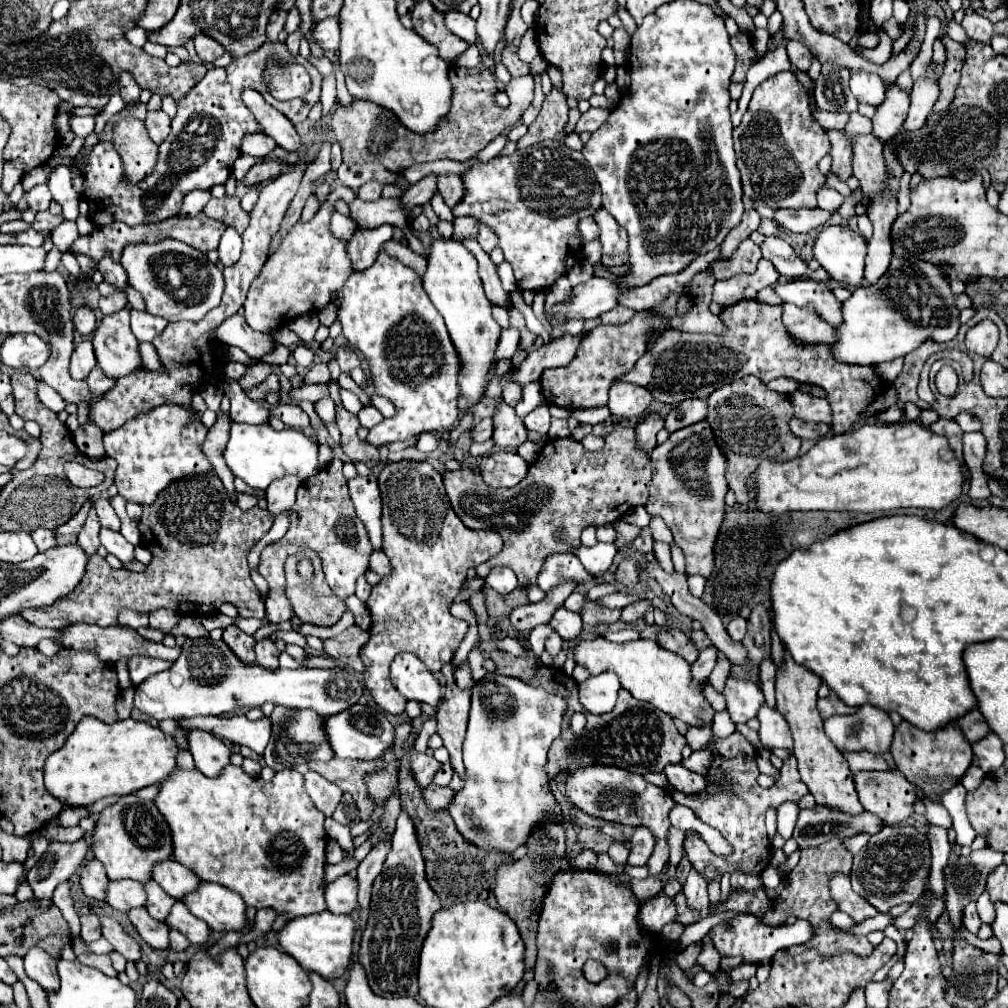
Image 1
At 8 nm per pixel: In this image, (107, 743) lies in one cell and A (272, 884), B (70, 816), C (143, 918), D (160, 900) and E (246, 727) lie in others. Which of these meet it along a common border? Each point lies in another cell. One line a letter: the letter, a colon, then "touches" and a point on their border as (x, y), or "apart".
A: touches (169, 775)
B: touches (76, 807)
C: apart
D: apart
E: touches (175, 741)

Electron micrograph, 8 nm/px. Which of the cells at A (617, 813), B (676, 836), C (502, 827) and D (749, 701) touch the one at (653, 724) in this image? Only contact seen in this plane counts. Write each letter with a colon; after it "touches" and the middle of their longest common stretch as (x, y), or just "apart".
A: touches (607, 765)
B: apart
C: touches (549, 749)
D: apart

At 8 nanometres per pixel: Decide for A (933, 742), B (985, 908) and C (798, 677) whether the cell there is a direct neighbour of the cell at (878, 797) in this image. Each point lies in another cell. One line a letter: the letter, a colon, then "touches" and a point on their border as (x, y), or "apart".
A: touches (907, 779)
B: apart
C: touches (857, 793)

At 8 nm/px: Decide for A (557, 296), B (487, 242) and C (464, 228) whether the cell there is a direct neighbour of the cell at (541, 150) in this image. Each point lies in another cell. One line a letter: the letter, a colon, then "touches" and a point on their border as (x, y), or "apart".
A: touches (555, 281)
B: touches (491, 229)
C: touches (471, 216)

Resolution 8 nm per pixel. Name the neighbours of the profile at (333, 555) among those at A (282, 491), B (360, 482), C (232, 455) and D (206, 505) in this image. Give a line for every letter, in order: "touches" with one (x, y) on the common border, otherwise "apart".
A: touches (295, 495)
B: touches (358, 516)
C: touches (313, 478)
D: touches (265, 609)

